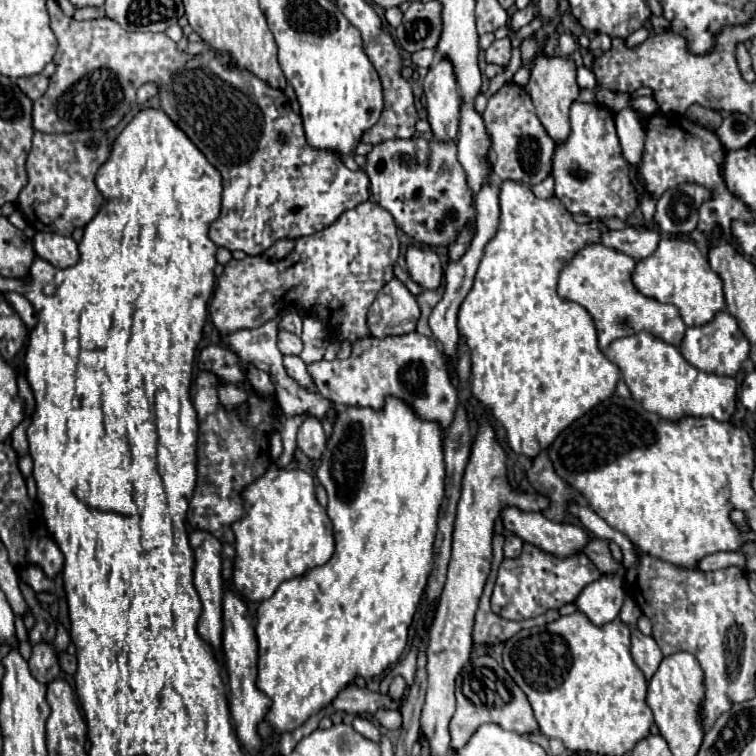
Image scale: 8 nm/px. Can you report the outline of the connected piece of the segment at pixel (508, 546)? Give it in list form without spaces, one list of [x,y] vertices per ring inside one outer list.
[[[509,535],[505,539],[505,557],[517,557],[521,553],[523,541],[517,535]]]

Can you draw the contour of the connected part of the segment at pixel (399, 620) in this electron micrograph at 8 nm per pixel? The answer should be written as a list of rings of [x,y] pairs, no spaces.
[[[389,397],[385,407],[381,411],[373,409],[355,409],[347,407],[337,413],[333,421],[333,435],[327,441],[327,449],[321,457],[321,465],[317,469],[317,479],[325,487],[329,505],[327,505],[327,515],[333,523],[333,533],[335,533],[335,553],[333,557],[311,571],[307,571],[299,579],[289,579],[279,585],[273,597],[265,599],[259,609],[257,609],[257,633],[258,641],[258,663],[257,663],[257,686],[273,701],[271,709],[267,711],[265,719],[259,723],[259,735],[267,741],[273,733],[291,733],[297,727],[301,727],[311,715],[317,715],[323,707],[333,703],[337,695],[355,681],[355,677],[365,677],[371,679],[375,675],[381,675],[389,663],[397,663],[401,653],[407,647],[409,639],[409,625],[413,621],[413,615],[417,611],[417,605],[421,601],[423,589],[427,585],[429,571],[433,567],[433,543],[435,543],[435,531],[437,531],[437,515],[439,515],[439,505],[445,495],[445,463],[443,463],[443,433],[441,427],[433,421],[421,421],[415,417],[415,413],[403,405],[403,401]]]

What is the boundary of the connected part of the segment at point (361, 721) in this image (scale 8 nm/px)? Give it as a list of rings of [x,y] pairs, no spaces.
[[[355,717],[353,727],[355,727],[363,737],[367,737],[369,741],[375,741],[375,743],[381,741],[381,729],[379,729],[373,721],[369,721],[369,719],[365,719],[365,717]]]

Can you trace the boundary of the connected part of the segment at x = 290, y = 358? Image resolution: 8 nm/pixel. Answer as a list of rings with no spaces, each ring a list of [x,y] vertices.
[[[285,355],[283,357],[283,365],[287,369],[287,373],[297,379],[301,385],[307,385],[307,387],[313,387],[311,385],[311,377],[307,373],[307,365],[303,363],[303,359],[299,355]]]

